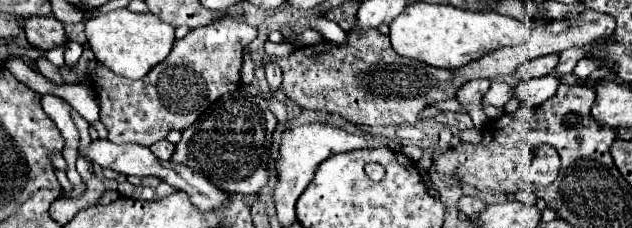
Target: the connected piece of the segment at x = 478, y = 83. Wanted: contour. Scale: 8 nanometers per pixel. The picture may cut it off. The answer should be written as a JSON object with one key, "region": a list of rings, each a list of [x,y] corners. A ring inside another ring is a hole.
{"region":[[[479,78],[479,80],[471,80],[471,82],[463,84],[461,92],[457,92],[457,100],[473,116],[473,124],[475,124],[477,130],[483,128],[485,116],[483,116],[483,110],[481,110],[481,98],[487,94],[489,86],[491,86],[491,80]]]}

